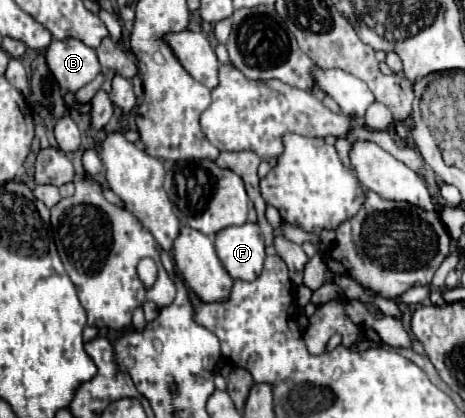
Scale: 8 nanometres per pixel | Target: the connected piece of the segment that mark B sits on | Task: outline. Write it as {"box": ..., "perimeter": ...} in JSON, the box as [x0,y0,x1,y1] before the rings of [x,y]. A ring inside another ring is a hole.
{"box":[44,40,100,92],"perimeter":[[[52,40],[44,54],[52,76],[64,92],[76,92],[100,74],[96,50],[80,40]]]}

